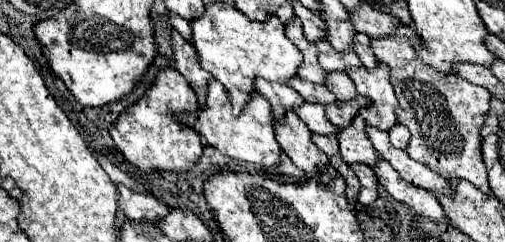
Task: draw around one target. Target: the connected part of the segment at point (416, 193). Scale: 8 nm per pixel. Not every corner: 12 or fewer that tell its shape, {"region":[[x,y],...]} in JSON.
{"region":[[385,159],[377,163],[379,183],[415,217],[449,225],[435,195],[401,175]]}

